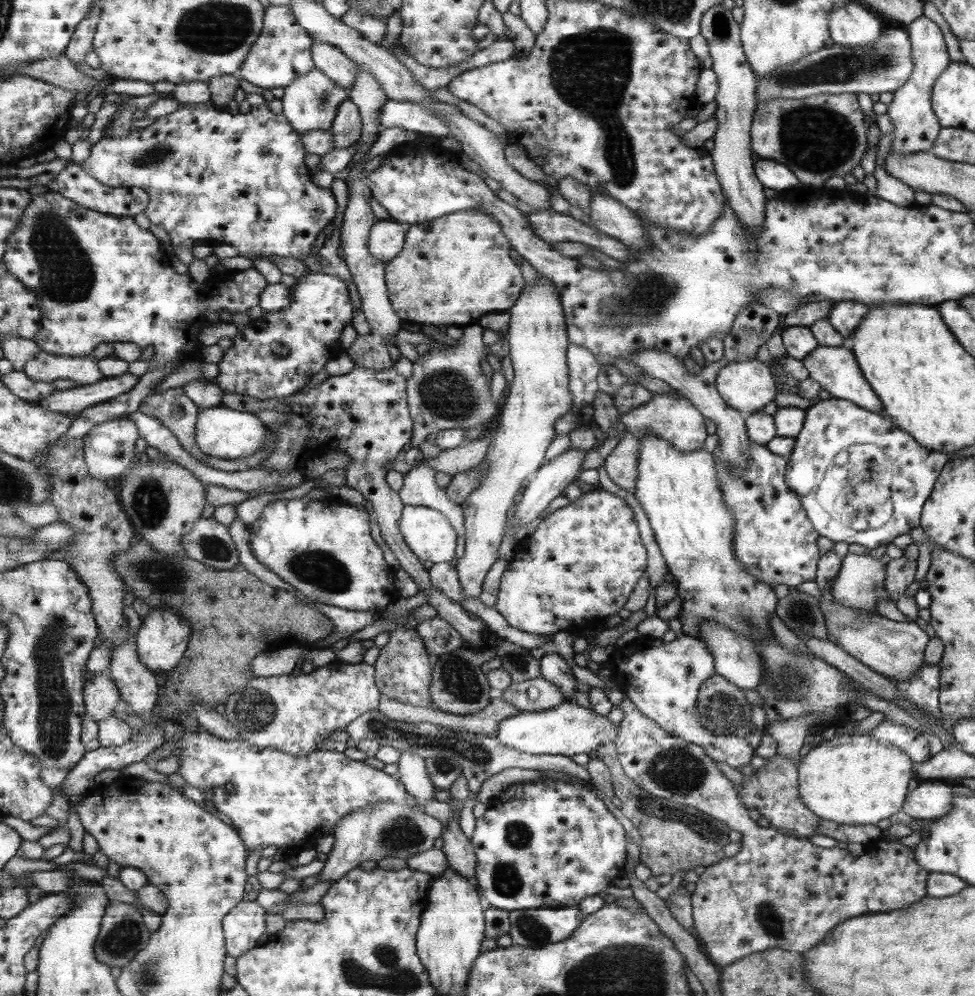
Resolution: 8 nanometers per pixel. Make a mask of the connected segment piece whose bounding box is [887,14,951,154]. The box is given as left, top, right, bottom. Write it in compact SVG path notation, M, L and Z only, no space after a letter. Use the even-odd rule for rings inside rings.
M922 14L905 27L911 41L914 70L906 84L893 92L892 102L887 106L887 115L891 118L895 130L892 133L891 150L895 153L910 154L930 150L938 138L941 126L932 108L931 98L936 80L951 61L942 30L936 22Z

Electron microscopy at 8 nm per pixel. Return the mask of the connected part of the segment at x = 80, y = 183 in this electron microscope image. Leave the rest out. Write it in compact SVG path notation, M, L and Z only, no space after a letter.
M78 163L71 164L62 174L50 184L49 190L61 193L66 198L78 202L90 210L102 212L102 214L119 215L120 217L135 217L145 210L149 205L149 195L137 187L113 188L102 184L94 178L86 169Z

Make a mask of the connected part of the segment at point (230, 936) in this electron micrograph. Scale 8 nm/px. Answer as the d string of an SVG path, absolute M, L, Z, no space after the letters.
M244 901L224 918L228 956L240 958L261 944L266 934L266 916L265 909L258 902Z

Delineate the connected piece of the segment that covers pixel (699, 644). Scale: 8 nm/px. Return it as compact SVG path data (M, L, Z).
M681 635L671 642L665 642L662 638L640 637L617 666L615 678L625 696L648 718L655 719L672 735L703 747L712 759L726 762L738 770L755 756L752 746L736 736L714 736L698 717L699 690L704 681L717 674L714 672L714 659L707 643L700 638Z

